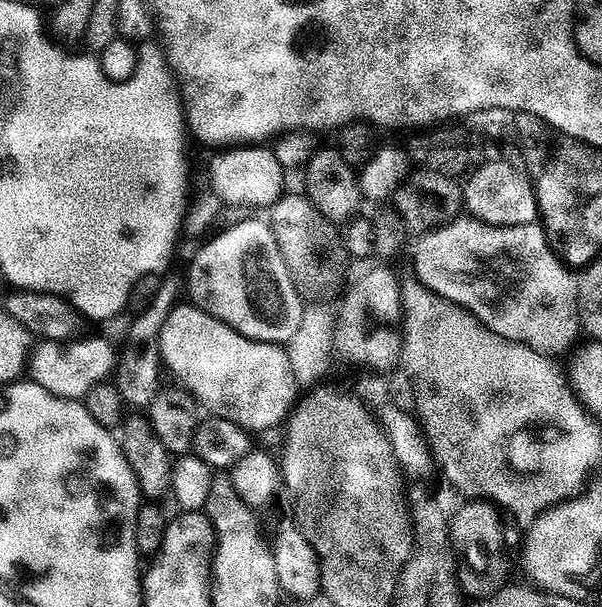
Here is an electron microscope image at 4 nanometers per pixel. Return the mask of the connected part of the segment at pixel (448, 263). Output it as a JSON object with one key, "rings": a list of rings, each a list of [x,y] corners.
{"rings":[[[459,217],[421,236],[419,243],[414,255],[419,282],[433,295],[475,315],[492,333],[551,357],[562,357],[558,355],[569,352],[579,342],[578,334],[581,336],[584,328],[578,279],[570,276],[571,268],[559,259],[541,226],[493,227],[473,217]]]}

